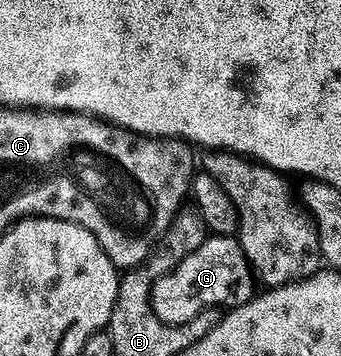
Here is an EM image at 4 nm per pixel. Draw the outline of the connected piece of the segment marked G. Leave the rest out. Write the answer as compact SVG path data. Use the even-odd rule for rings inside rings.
M209 236L185 260L159 278L151 289L151 307L162 322L179 326L193 320L202 310L234 308L253 297L253 275L238 237Z

